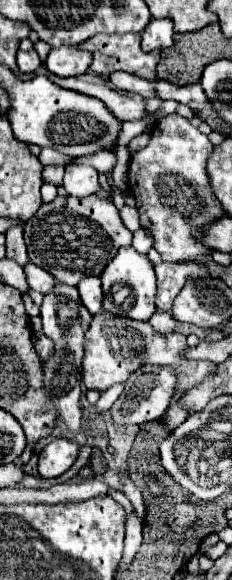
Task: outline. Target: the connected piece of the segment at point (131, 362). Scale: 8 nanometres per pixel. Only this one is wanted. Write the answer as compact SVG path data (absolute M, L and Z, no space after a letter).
M98 312L92 316L90 328L86 330L84 340L84 362L82 362L82 376L88 390L108 390L116 382L126 382L128 374L138 370L142 364L164 364L178 370L178 386L176 394L184 394L186 390L194 388L202 382L212 370L216 370L214 362L202 360L186 360L182 352L186 350L186 336L178 332L158 334L152 330L148 322L138 322L122 316L114 316L110 312Z

